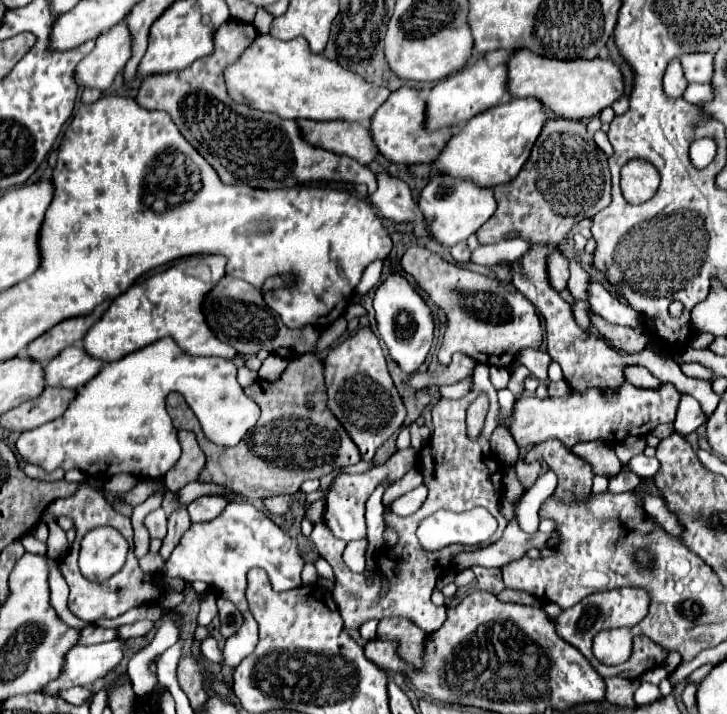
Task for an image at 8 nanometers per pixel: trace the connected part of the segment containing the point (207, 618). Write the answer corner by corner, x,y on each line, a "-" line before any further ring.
208,590
208,594
206,594
206,598
202,600
202,604
200,604
200,614
198,614
198,624
202,624
202,626
208,626
210,622
212,622
212,618
218,614
218,610
216,610
216,594
214,592
210,592

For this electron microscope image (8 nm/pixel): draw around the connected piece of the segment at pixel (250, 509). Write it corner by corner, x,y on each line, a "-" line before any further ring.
238,502
228,504
212,522
192,524
164,566
164,574
168,578
182,578
186,582
204,580
210,590
234,602
236,608
242,612
244,622
240,630
226,640
226,646
222,650
222,668
236,668
256,648
258,624
252,618
246,602
246,572
256,566
268,572
274,590
292,590
302,584
300,572
304,560
298,554
296,540
282,532
256,506

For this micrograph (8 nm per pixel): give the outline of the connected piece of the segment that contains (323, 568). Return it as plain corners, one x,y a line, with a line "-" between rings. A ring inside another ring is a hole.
318,556
317,559
315,560
315,567
317,569
319,576
326,578
327,580
335,583
335,578
334,578
332,568
328,564
328,562
326,562
326,560

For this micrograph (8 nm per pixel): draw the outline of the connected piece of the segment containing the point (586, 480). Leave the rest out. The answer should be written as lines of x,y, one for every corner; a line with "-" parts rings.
548,438
540,442
540,446
534,446
526,454
526,460
536,460
540,456
558,476
558,488
552,494
554,498
560,498
560,502
572,502
572,498
586,498
592,492
594,472
590,464
572,454
560,440

